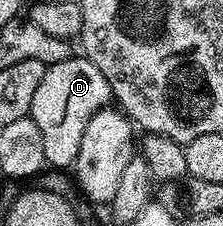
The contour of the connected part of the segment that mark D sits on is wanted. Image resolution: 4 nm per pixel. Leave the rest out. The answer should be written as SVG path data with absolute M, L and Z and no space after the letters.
M72 55L61 63L47 67L45 79L41 79L37 92L33 94L29 115L41 131L41 144L45 146L48 166L58 170L74 166L77 151L81 147L81 135L85 135L89 119L93 119L98 109L108 108L111 100L109 83L88 57Z

